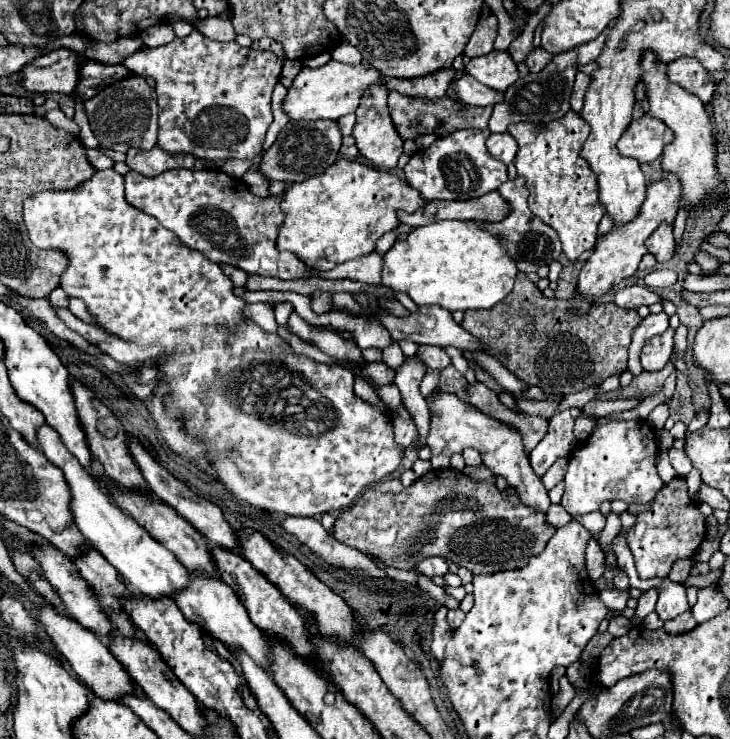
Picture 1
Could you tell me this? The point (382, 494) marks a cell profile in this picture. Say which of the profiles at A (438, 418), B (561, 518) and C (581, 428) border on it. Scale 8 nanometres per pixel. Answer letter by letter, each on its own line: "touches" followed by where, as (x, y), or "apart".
A: touches (526, 502)
B: touches (549, 523)
C: apart

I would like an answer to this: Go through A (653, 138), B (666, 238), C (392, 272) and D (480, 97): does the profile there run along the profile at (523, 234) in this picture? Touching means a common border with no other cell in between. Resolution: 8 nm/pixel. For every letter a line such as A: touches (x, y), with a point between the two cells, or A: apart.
A: apart
B: apart
C: touches (499, 243)
D: apart

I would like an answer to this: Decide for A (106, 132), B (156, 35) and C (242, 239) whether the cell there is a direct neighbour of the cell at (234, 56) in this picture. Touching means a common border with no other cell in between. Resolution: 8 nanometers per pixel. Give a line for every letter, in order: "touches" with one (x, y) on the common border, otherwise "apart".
A: touches (157, 115)
B: touches (163, 44)
C: touches (253, 193)

